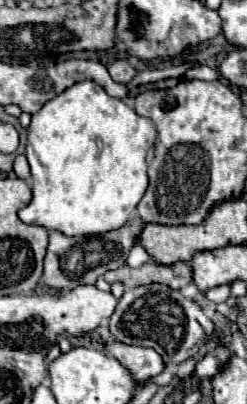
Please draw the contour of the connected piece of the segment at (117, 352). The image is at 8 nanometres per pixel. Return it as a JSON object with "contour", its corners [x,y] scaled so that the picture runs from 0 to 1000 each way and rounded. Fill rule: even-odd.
{"contour":[[[449,842],[433,866],[482,896],[498,896],[498,906],[514,906],[530,916],[530,926],[547,931],[547,941],[563,941],[563,946],[611,941],[619,931],[636,931],[668,916],[660,886],[619,861],[514,856],[514,851],[482,851],[482,847]]]}

